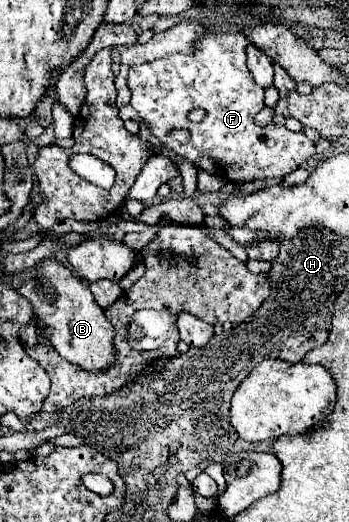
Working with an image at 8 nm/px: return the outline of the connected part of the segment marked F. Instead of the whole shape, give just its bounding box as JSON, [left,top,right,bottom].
[129,33,317,183]

